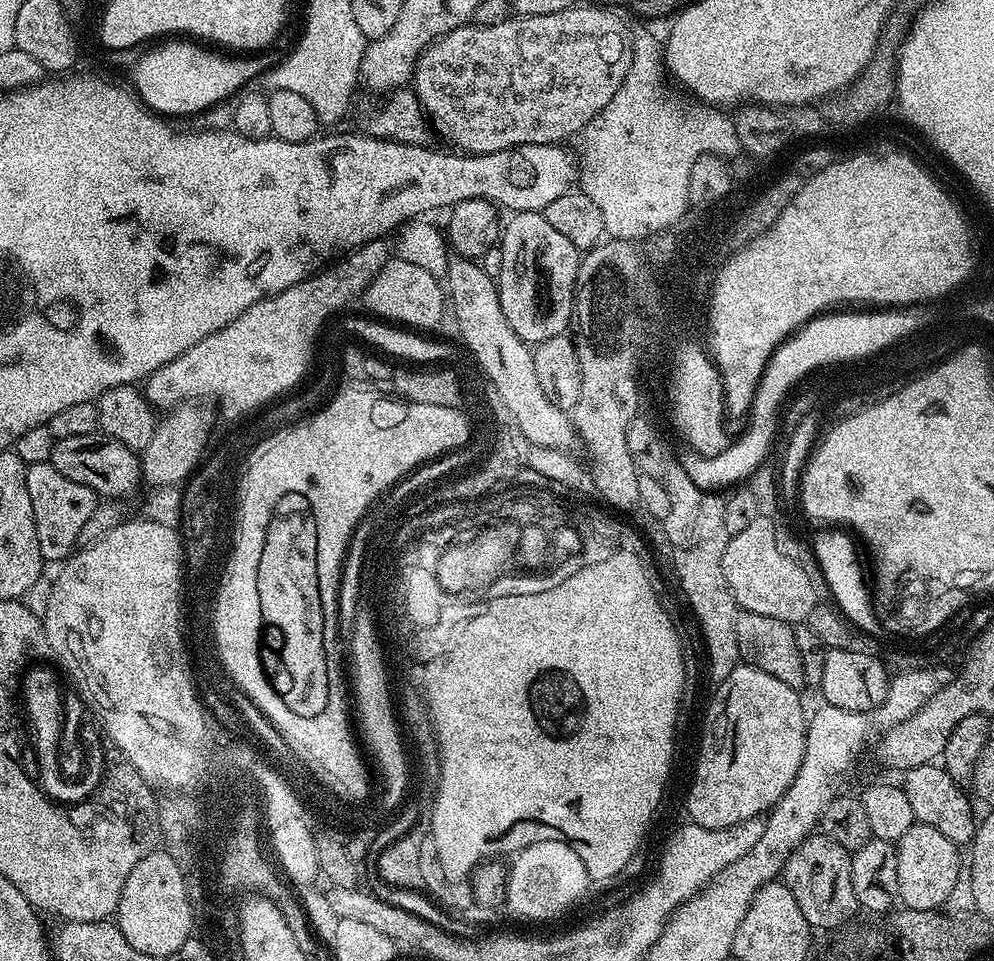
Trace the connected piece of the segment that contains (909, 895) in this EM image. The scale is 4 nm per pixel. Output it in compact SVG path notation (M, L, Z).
M912 824L902 838L895 841L898 854L898 900L905 908L914 910L943 909L947 905L951 891L958 882L962 867L961 849L950 838L945 838L934 826Z

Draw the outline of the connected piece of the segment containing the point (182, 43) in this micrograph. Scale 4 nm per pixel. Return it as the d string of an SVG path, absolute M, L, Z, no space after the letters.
M184 38L160 42L152 47L156 46L157 48L150 49L141 60L139 57L135 61L134 92L153 112L165 118L192 116L195 112L204 112L207 108L222 103L227 96L235 97L241 91L240 80L248 84L256 75L260 76L270 68L270 63L264 54L256 54L245 59L248 61L245 62L244 73L240 76L241 57L239 55L225 54L223 51L213 50L211 47L201 46Z

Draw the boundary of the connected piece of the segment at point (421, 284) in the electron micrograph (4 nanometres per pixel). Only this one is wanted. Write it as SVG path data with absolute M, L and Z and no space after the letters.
M399 258L389 259L386 266L376 275L364 289L362 301L369 308L373 317L408 330L420 330L423 324L431 321L436 324L444 316L446 292L441 281L427 270L414 266L414 262L406 262Z

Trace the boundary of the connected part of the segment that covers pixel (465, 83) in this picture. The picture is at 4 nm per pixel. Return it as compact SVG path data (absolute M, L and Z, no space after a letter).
M569 6L566 10L558 10L558 14L542 14L541 16L521 16L519 18L509 18L498 22L494 26L486 26L485 24L478 24L475 22L469 22L462 28L455 28L452 32L447 32L445 36L440 37L440 39L435 40L435 42L426 48L422 55L418 58L416 63L416 70L412 73L412 78L410 81L411 87L414 89L416 94L416 101L419 102L420 107L430 125L431 131L436 132L445 140L445 145L451 146L453 149L459 150L464 154L479 154L481 152L497 152L498 150L506 150L507 148L513 148L514 146L522 146L523 144L560 144L564 142L567 136L575 137L580 131L583 130L585 126L592 119L598 115L614 94L618 92L618 88L622 86L623 79L626 78L627 72L631 68L632 60L632 41L633 37L628 34L628 28L611 12L608 8L576 8L576 6Z

